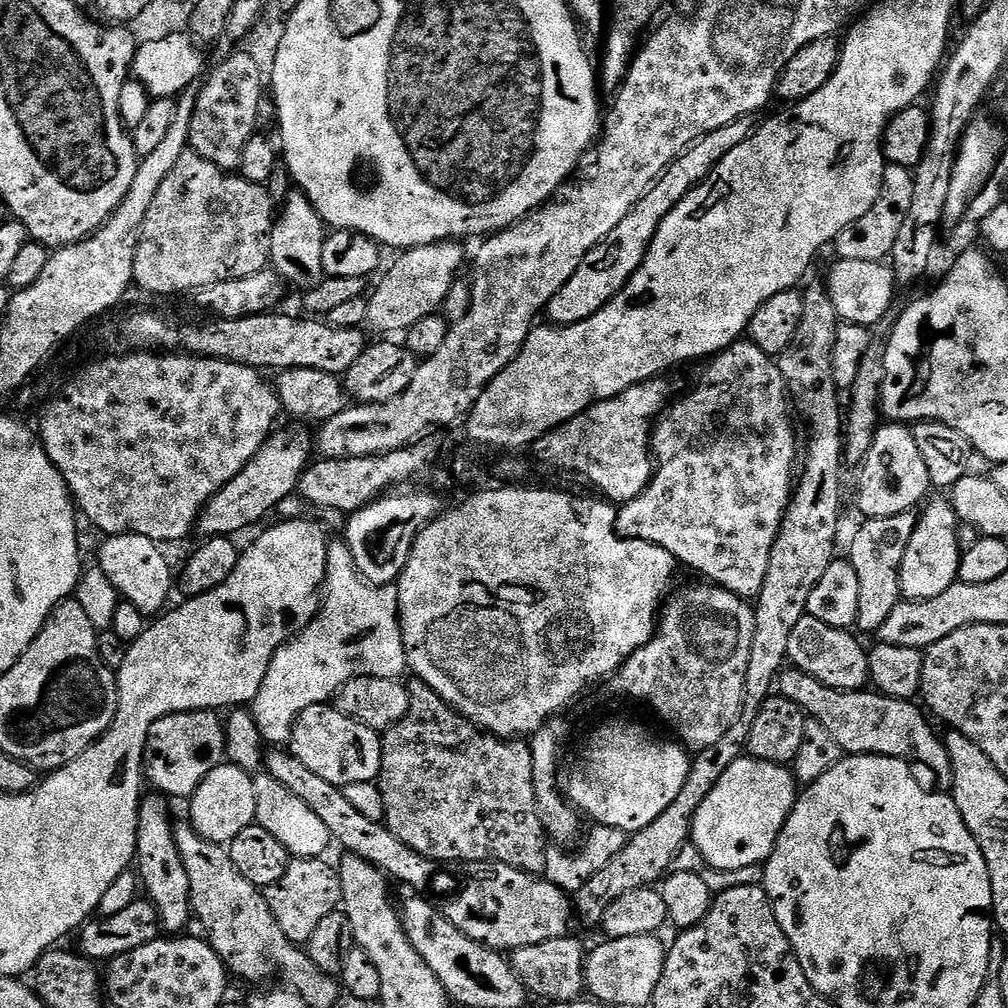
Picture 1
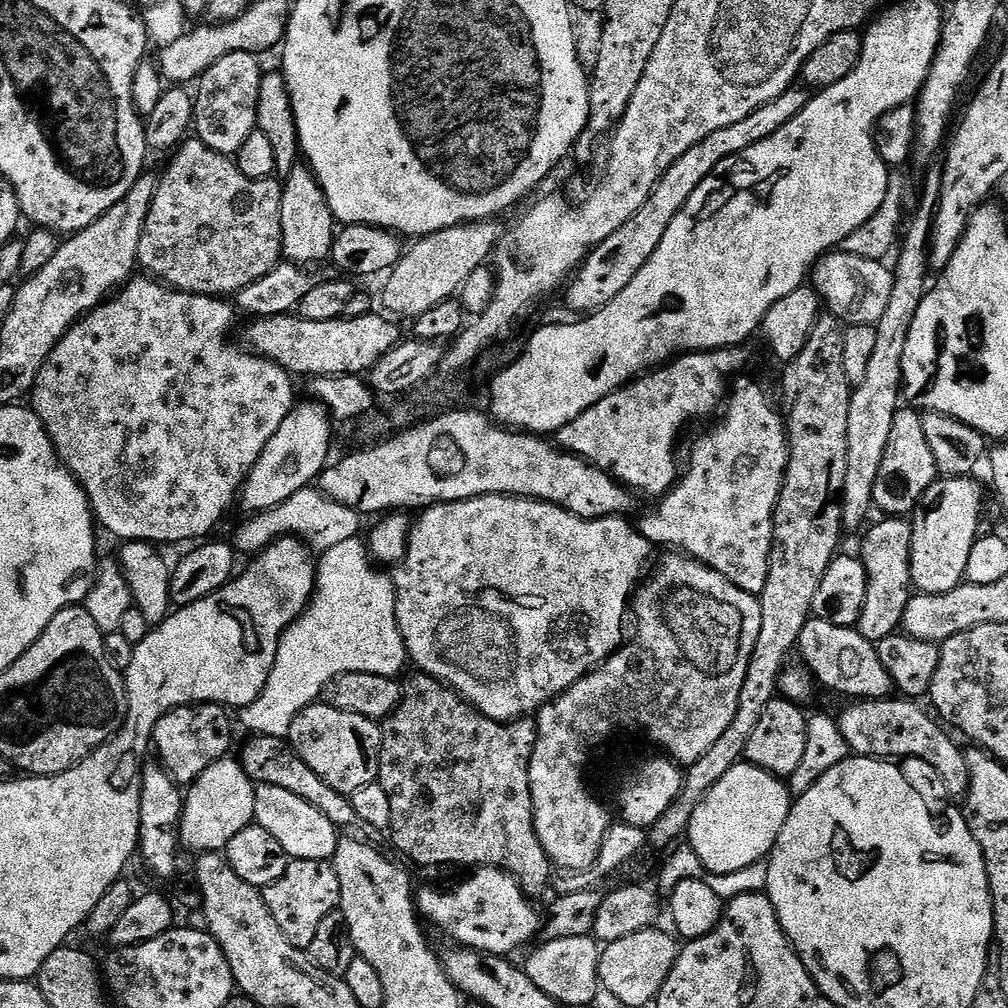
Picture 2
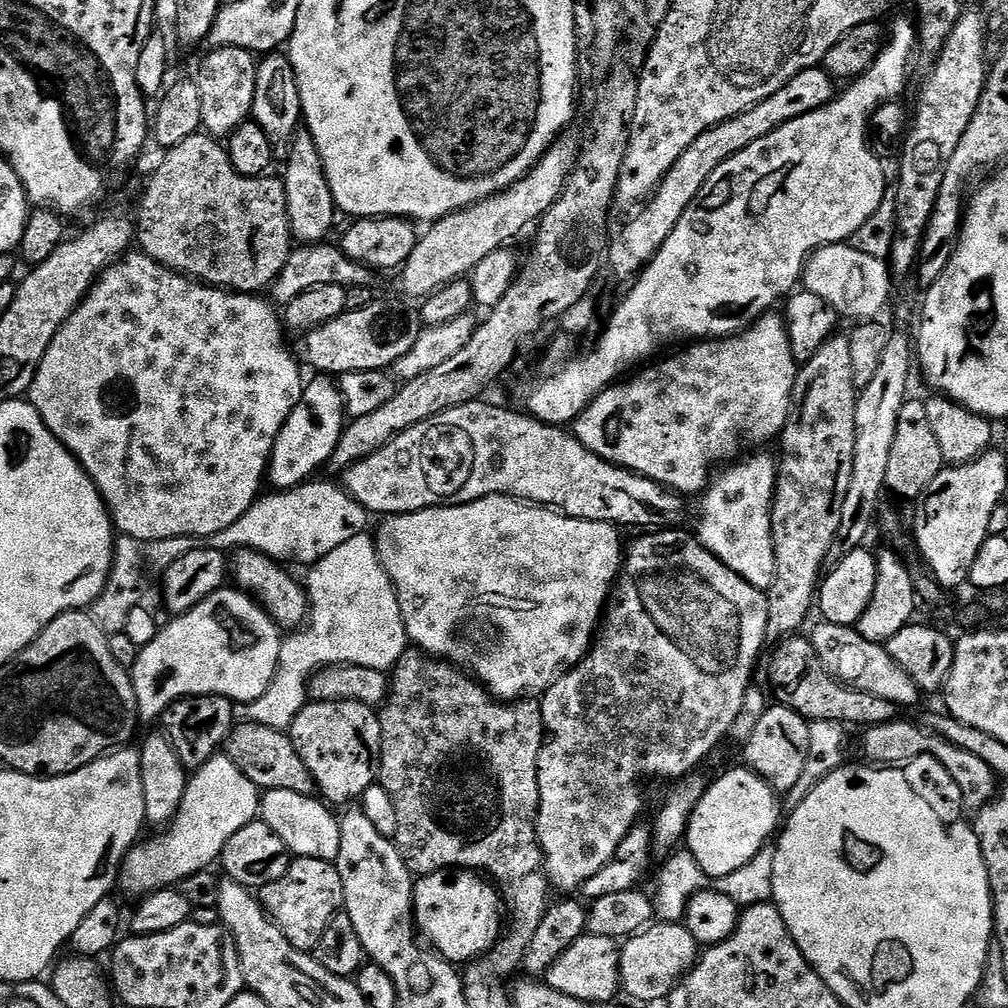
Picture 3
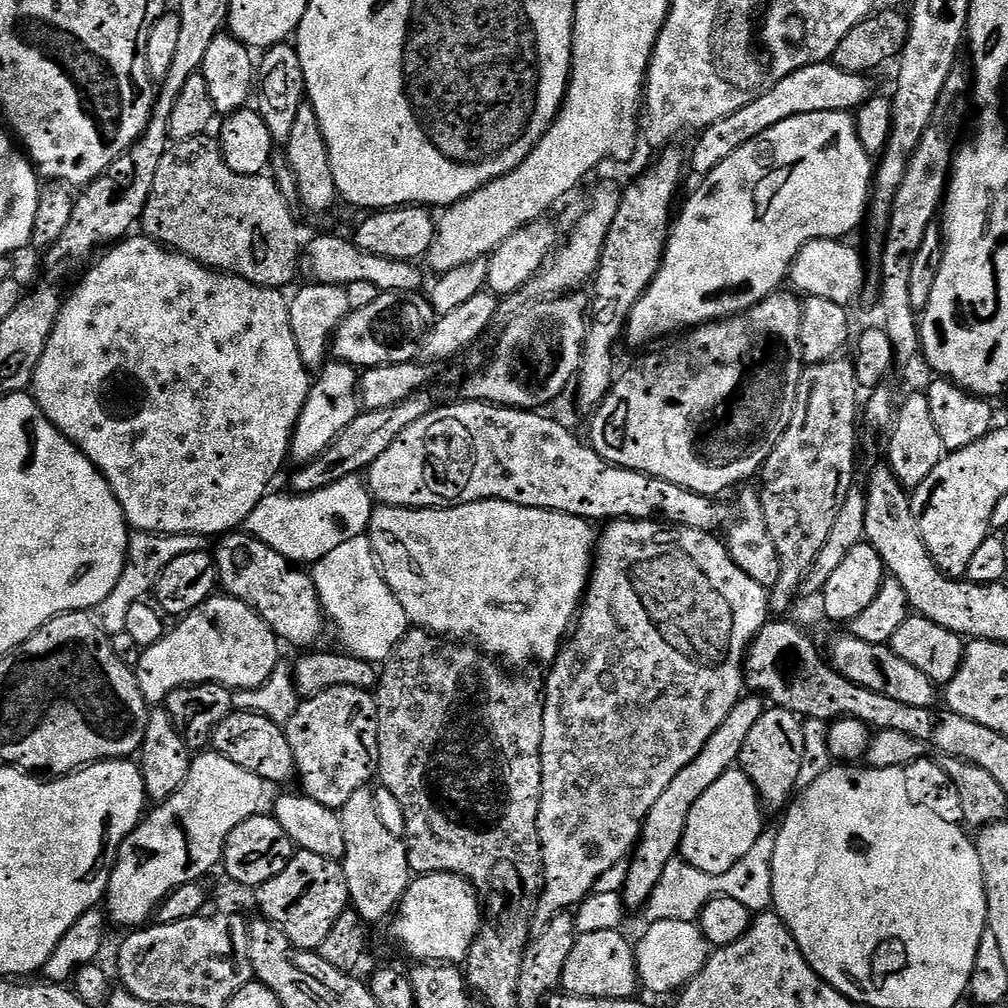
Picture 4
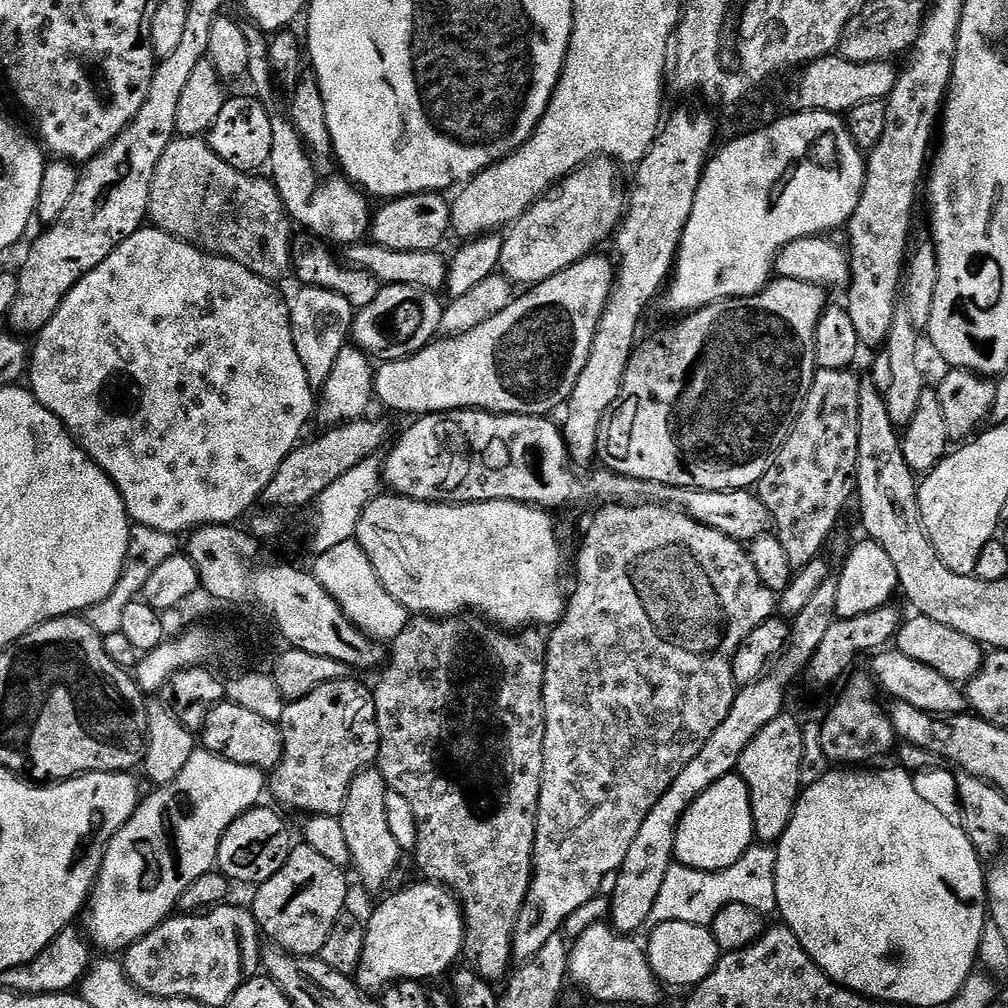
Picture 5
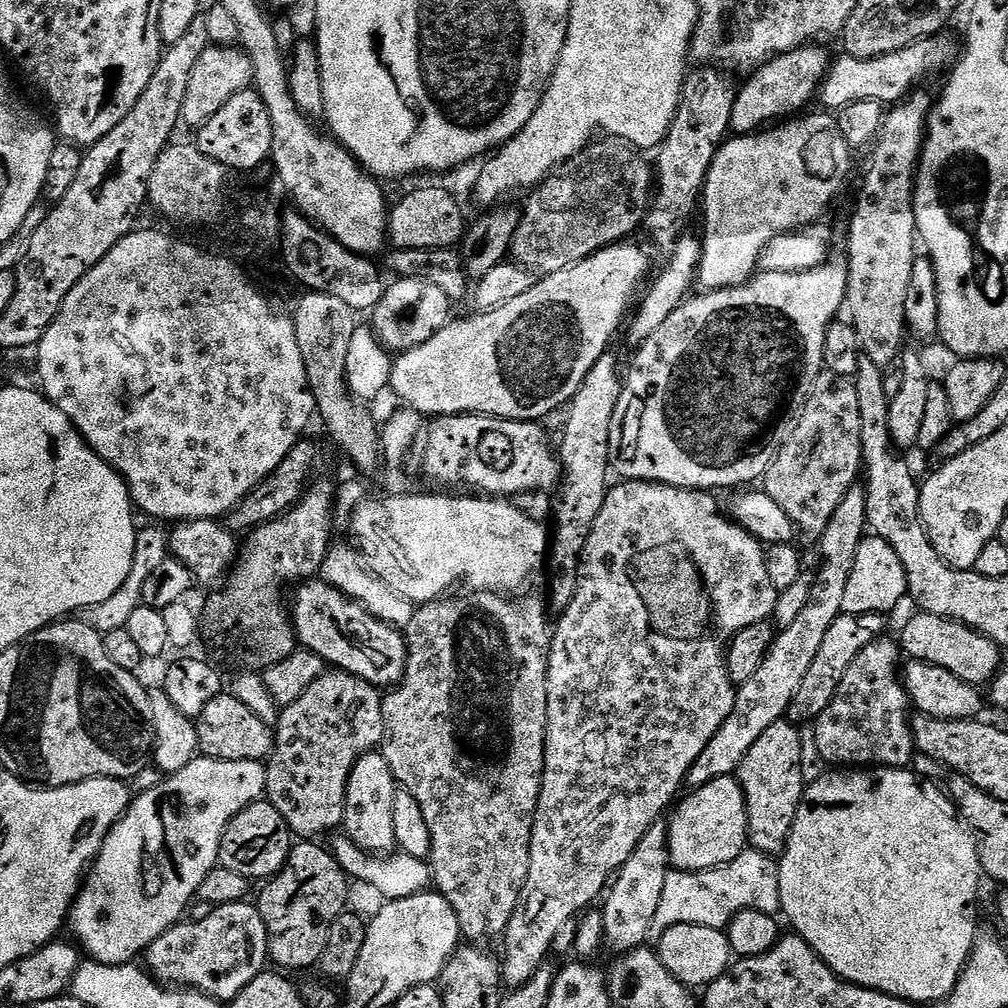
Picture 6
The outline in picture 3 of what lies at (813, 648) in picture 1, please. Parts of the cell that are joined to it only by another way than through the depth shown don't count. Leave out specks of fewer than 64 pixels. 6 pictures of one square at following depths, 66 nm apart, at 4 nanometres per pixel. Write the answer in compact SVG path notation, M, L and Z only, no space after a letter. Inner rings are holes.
M823 622L817 624L817 628L810 632L812 646L822 666L834 679L859 692L874 694L874 698L886 698L886 702L894 702L898 706L916 704L922 699L919 686L912 681L910 674L906 674L906 670L898 666L898 662L894 662L894 658L890 658L885 645L862 638L855 627L847 628Z

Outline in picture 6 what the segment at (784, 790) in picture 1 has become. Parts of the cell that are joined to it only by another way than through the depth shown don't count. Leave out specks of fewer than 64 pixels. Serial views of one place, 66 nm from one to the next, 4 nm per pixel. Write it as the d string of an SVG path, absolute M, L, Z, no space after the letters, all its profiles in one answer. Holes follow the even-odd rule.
M735 775L723 776L712 780L709 784L701 784L681 802L675 805L676 813L668 825L668 859L673 869L681 872L701 872L707 868L717 868L729 864L738 854L745 851L748 844L748 819L744 795L740 789L740 781Z

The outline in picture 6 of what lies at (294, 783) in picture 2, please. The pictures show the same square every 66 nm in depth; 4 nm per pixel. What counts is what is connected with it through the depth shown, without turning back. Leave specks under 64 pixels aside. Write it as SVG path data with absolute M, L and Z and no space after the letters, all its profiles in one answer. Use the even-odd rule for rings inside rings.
M230 694L210 698L202 714L195 717L194 731L198 734L199 751L205 756L226 762L246 762L247 760L267 761L274 751L273 725L262 722L250 706L238 702Z

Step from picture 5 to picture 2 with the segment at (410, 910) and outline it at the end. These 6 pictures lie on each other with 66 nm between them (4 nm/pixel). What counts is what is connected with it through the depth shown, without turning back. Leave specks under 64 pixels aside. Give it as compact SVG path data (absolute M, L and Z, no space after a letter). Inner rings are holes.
M480 866L469 880L461 882L457 888L452 888L449 892L439 892L436 888L424 888L415 893L414 899L419 912L425 921L437 924L448 936L453 936L457 945L465 948L473 948L475 952L486 952L489 956L507 957L508 952L515 948L520 948L523 944L531 942L542 928L542 912L535 908L533 901L524 893L516 877L508 872L503 872L500 868L490 868Z

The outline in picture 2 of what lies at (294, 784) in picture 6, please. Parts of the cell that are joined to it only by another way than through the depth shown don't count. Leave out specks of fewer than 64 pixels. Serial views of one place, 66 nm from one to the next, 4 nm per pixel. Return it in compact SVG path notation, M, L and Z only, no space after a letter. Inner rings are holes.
M317 702L294 718L286 739L298 758L302 758L330 790L338 790L343 796L351 798L354 790L362 790L362 786L370 786L380 779L384 733L377 721L362 714Z

